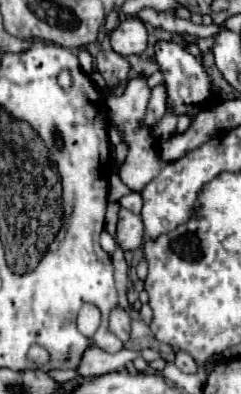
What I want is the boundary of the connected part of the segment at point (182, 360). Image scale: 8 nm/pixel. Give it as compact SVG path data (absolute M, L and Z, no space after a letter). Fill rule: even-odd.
M178 351L178 353L176 353L176 367L178 367L182 373L196 373L196 371L198 371L196 361L194 361L188 353L184 353L184 351Z

